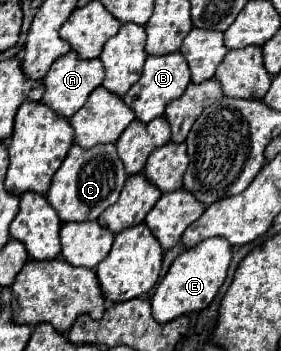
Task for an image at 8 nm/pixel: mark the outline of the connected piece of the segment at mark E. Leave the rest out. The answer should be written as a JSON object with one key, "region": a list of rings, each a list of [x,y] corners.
{"region":[[[211,238],[205,240],[203,244],[197,244],[191,250],[185,250],[179,258],[175,258],[167,276],[161,280],[151,298],[153,318],[159,324],[167,324],[179,316],[207,308],[213,302],[221,284],[225,282],[229,264],[231,264],[231,246],[223,238]]]}

